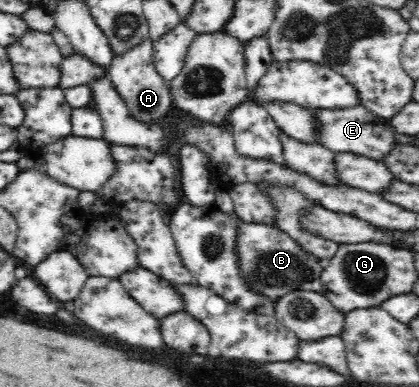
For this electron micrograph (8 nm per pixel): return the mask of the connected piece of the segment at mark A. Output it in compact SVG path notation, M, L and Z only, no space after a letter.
M143 39L136 47L115 55L107 71L107 79L114 84L116 92L124 99L130 114L142 122L156 122L174 108L173 96L162 76L156 72L152 57L153 41Z

